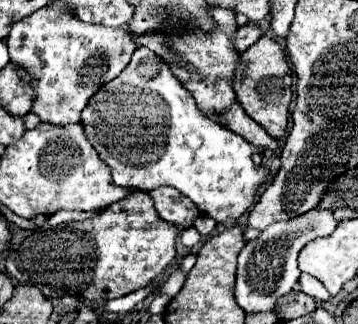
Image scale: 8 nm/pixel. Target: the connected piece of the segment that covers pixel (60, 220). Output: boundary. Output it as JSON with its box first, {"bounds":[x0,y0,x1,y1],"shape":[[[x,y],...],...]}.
{"bounds":[47,210,99,228],"shape":[[[59,210],[52,214],[51,216],[48,216],[47,224],[51,228],[56,228],[61,226],[61,224],[65,224],[65,222],[73,222],[73,220],[85,220],[85,218],[91,218],[91,216],[95,216],[97,212],[99,212],[99,210],[94,212]]]}

